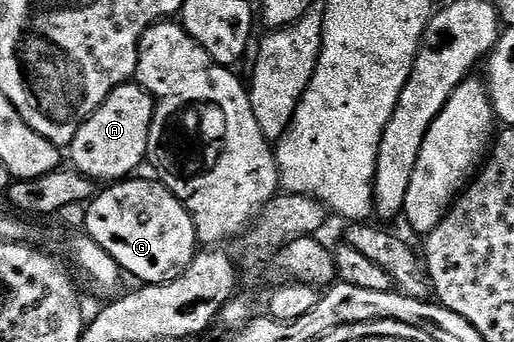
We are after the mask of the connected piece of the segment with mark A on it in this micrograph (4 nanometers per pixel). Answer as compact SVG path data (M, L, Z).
M128 82L117 86L105 98L103 105L77 130L69 145L70 163L81 174L96 182L118 182L126 180L139 167L144 167L149 146L149 126L153 122L156 101L151 93Z

